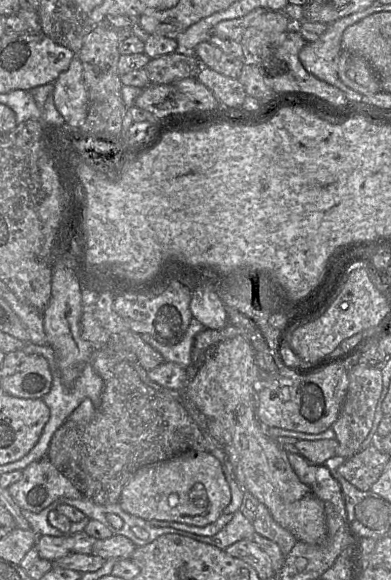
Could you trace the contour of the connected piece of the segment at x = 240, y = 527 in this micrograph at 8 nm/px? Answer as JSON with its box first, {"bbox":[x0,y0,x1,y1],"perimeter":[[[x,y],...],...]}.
{"bbox":[181,510,255,550],"perimeter":[[[238,510],[233,513],[232,520],[214,536],[201,536],[191,532],[187,532],[187,535],[181,536],[186,536],[206,544],[216,546],[221,550],[225,550],[237,541],[252,539],[254,533],[255,529],[252,522],[250,522],[243,513]]]}

